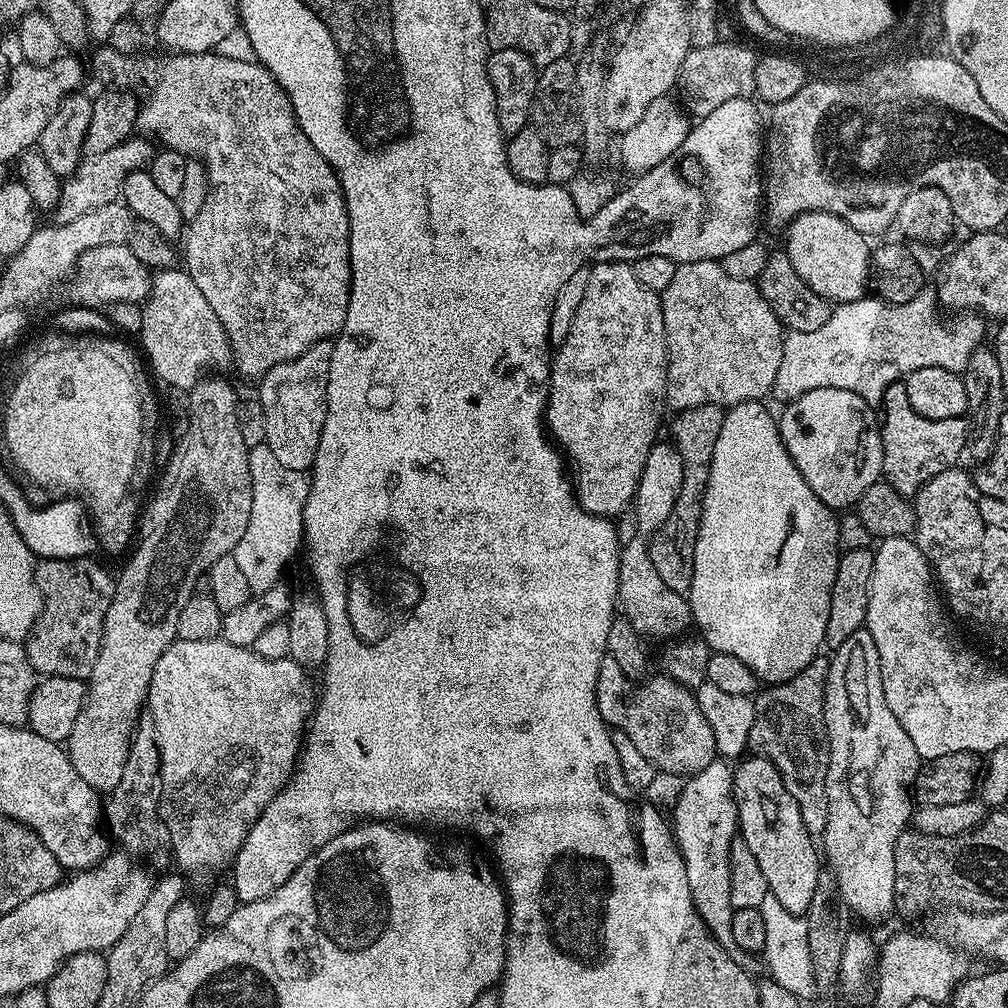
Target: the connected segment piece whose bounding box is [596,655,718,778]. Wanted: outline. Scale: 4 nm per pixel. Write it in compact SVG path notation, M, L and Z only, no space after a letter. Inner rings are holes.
M605 655L596 675L596 705L600 719L608 723L609 729L622 730L622 734L626 734L626 738L630 738L630 742L634 742L640 753L646 754L646 758L650 758L650 762L661 773L673 772L679 778L687 778L702 770L711 760L717 759L714 734L710 730L710 722L706 722L698 706L695 691L685 684L674 682L669 676L652 674L643 682L637 682L626 678L626 674L622 674L622 666L618 666L612 656Z

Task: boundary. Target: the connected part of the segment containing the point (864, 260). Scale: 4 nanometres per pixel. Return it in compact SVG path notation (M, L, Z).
M803 212L788 223L786 235L782 251L790 258L790 266L798 270L798 278L814 294L833 305L865 299L864 291L870 288L872 257L869 241L854 226L829 212Z

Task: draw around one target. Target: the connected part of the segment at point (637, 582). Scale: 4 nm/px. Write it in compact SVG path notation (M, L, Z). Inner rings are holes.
M647 539L623 541L618 566L618 604L622 609L623 619L634 626L641 638L667 642L685 635L693 627L692 608L685 593L670 590L670 586L662 582L658 570L654 570L648 545Z

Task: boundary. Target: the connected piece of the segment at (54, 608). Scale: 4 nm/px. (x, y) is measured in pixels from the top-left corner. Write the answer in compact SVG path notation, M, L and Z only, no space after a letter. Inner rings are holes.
M92 558L81 559L41 559L36 565L36 585L44 595L44 608L39 618L34 622L31 632L23 641L24 653L33 673L45 676L61 676L87 681L92 675L92 667L100 657L100 643L106 610L110 610L112 596L116 593L114 576L100 564L95 564Z

